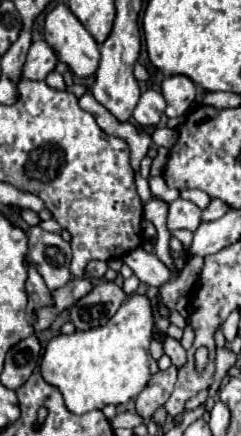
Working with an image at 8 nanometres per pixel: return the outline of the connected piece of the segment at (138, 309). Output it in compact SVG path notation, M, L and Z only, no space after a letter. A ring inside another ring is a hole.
M142 294L124 300L118 312L100 328L86 332L54 336L40 362L44 382L56 386L72 414L102 410L106 404L126 404L136 398L150 378L150 342L152 342L152 302Z

